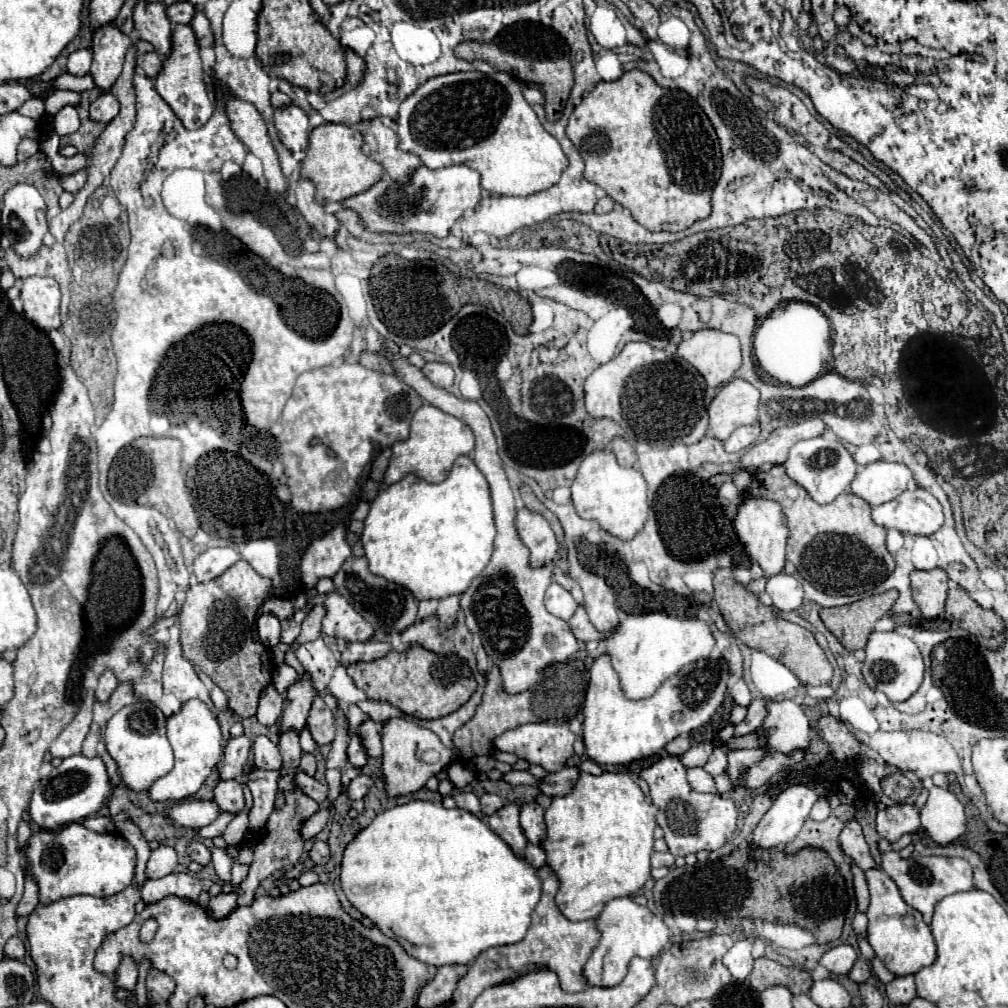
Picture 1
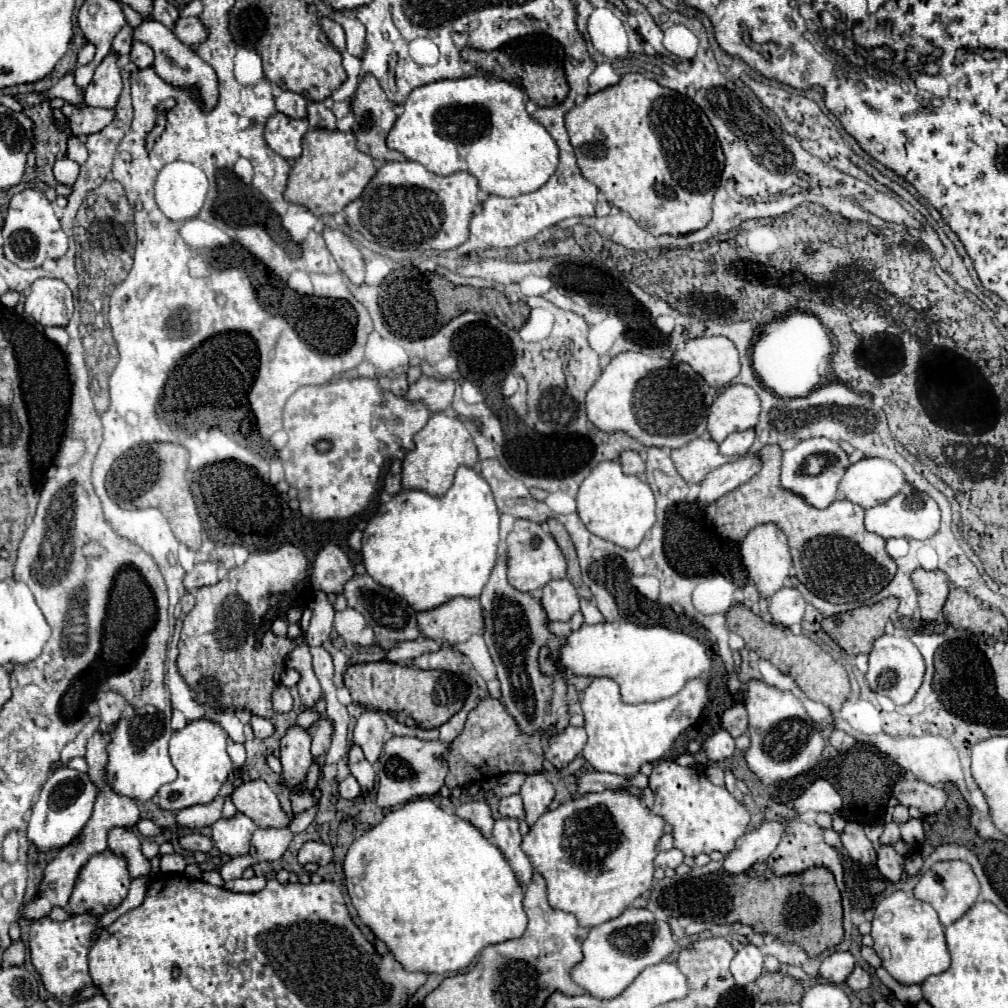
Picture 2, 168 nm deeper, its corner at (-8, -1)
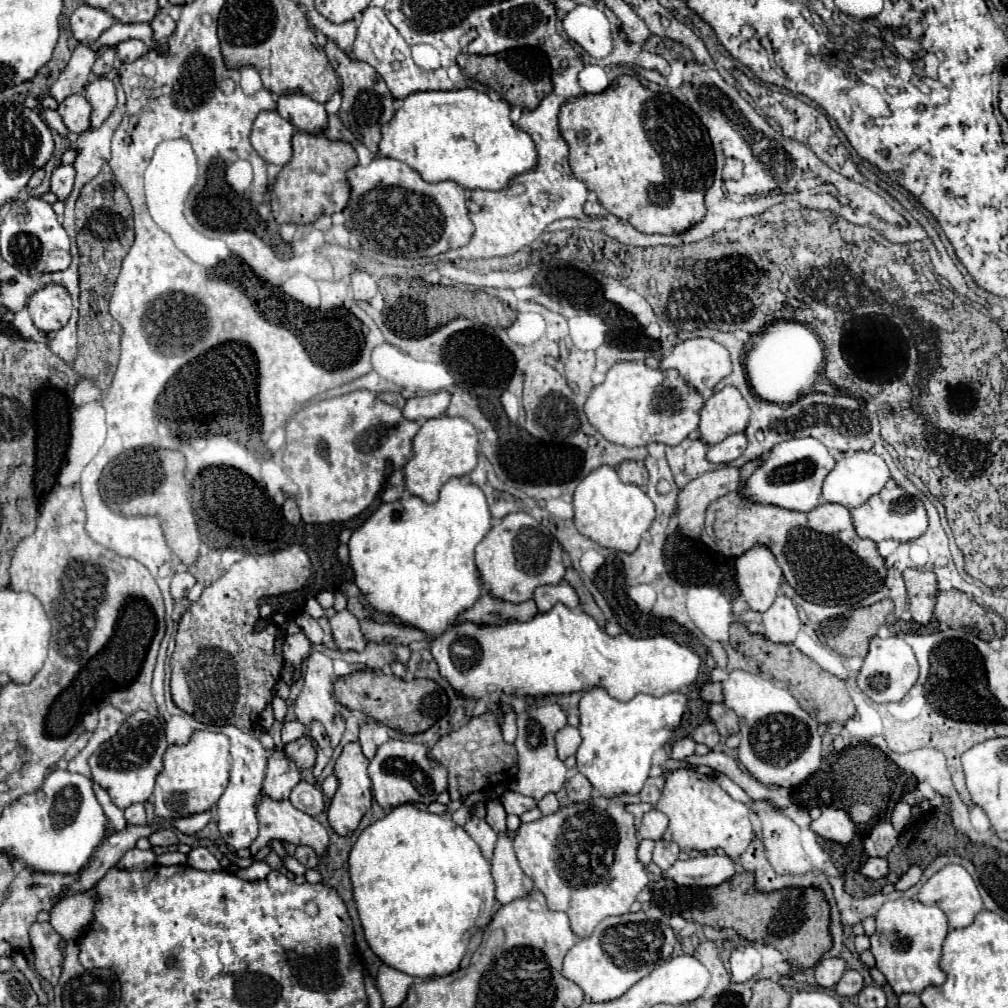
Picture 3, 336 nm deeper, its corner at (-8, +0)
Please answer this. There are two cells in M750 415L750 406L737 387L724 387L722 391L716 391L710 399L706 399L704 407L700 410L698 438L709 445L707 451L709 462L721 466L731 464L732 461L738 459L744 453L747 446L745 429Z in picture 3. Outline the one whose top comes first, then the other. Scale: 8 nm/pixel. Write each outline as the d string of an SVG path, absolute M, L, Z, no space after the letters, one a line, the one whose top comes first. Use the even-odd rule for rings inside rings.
M724 387L706 399L700 410L698 438L709 446L717 445L733 433L745 432L751 415L737 387Z
M745 432L733 433L728 435L722 442L717 445L709 446L707 459L711 463L717 463L721 466L731 464L738 459L747 446L747 437Z

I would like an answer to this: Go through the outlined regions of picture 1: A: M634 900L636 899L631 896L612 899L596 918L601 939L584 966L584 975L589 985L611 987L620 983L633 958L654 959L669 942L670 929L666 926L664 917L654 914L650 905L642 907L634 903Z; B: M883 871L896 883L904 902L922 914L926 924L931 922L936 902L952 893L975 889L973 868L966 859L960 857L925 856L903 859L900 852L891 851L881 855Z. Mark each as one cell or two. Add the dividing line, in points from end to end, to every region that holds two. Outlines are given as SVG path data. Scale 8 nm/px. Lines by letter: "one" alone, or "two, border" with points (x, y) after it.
A: one
B: one

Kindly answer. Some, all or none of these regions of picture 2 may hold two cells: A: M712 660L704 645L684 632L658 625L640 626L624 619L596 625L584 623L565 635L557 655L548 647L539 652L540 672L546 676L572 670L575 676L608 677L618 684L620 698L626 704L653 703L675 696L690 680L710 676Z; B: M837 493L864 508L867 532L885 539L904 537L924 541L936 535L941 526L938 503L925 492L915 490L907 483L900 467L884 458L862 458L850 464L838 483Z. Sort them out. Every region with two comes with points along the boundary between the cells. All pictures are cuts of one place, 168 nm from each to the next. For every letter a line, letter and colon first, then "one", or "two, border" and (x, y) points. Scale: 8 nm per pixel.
A: one
B: two, border (907, 483), (889, 499), (865, 509)

